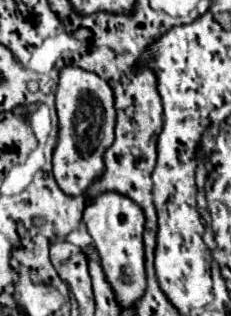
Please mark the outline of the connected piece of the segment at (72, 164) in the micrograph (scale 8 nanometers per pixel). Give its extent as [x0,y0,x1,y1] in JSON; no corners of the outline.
[54,65,116,195]

